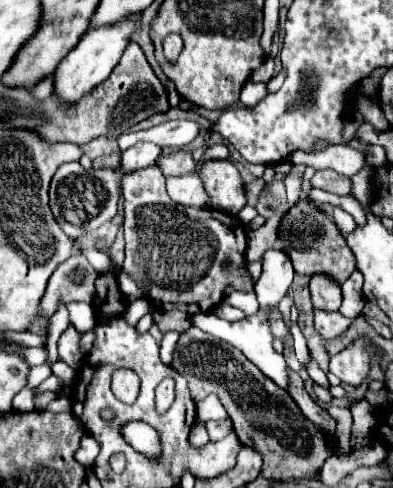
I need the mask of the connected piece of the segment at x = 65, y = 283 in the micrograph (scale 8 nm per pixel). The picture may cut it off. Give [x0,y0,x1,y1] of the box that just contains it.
[29,253,99,337]

